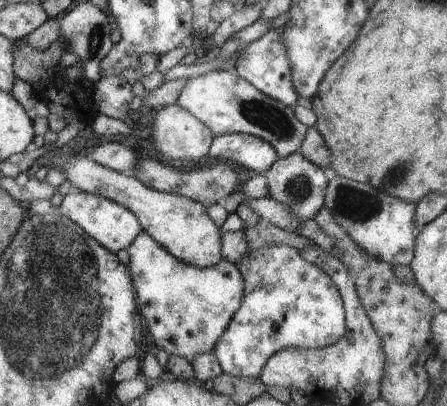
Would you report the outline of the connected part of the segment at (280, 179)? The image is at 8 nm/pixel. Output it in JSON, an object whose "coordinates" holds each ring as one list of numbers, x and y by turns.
{"coordinates":[[300,152,283,158,279,157,272,164,272,167,269,167,263,174,269,185,268,196,283,203,301,221,313,219,325,206,325,195,330,174,314,162,308,161]]}

